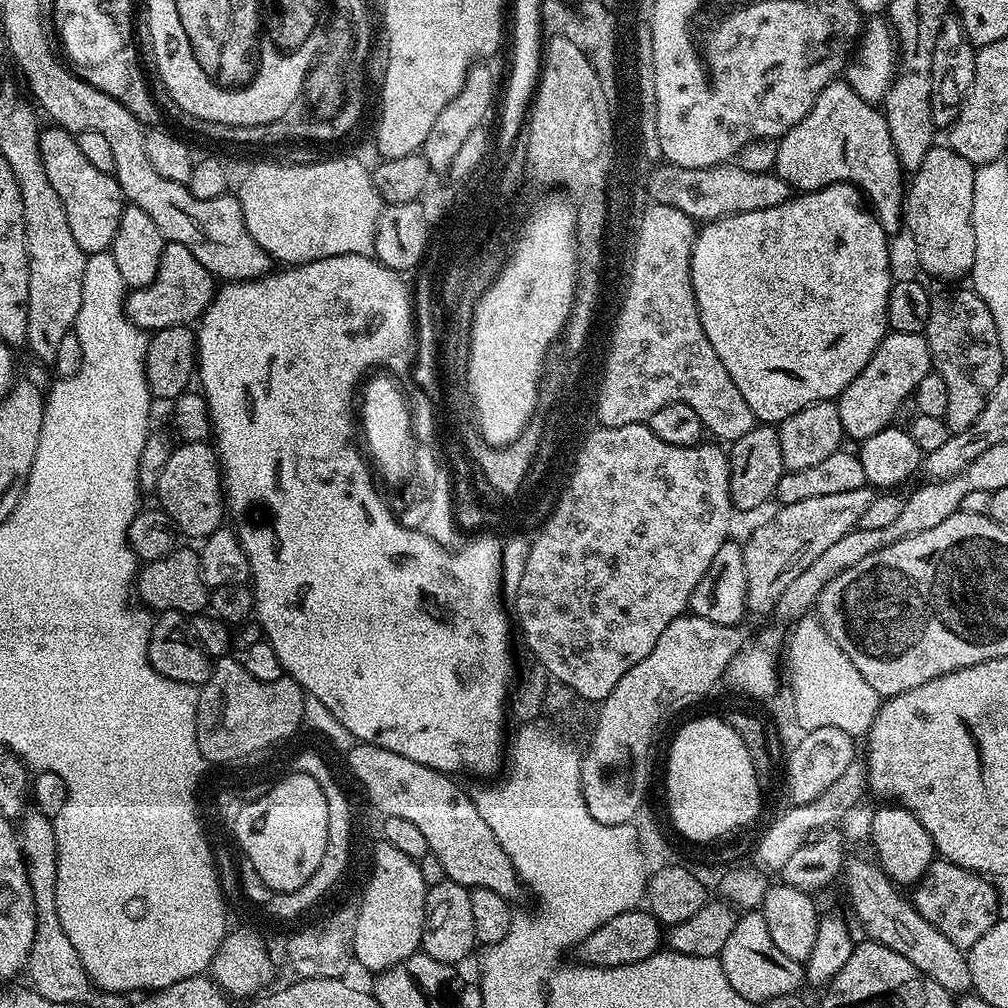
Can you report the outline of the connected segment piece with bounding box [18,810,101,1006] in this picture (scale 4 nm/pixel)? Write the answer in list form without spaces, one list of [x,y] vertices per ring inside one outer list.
[[[25,811],[18,820],[18,839],[20,852],[24,856],[26,878],[30,882],[30,894],[36,907],[36,933],[26,965],[26,976],[32,979],[31,987],[50,1002],[100,1006],[101,989],[86,974],[82,958],[78,958],[78,950],[70,946],[70,938],[66,938],[66,930],[62,930],[62,922],[56,913],[58,842],[55,823],[38,811]]]

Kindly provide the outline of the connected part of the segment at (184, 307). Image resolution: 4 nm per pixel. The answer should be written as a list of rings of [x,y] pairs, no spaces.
[[[168,242],[162,250],[162,262],[158,262],[158,274],[154,274],[154,282],[131,289],[124,301],[124,312],[131,324],[149,334],[166,326],[191,325],[204,315],[217,291],[217,277],[206,270],[206,266],[202,266],[202,262],[198,262],[198,258],[194,258],[186,246]]]

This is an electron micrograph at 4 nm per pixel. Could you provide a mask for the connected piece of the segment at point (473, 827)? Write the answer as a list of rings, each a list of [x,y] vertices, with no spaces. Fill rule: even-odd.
[[[356,742],[346,752],[346,758],[353,778],[364,787],[369,802],[381,812],[381,817],[406,818],[418,826],[426,838],[430,855],[442,862],[447,879],[469,890],[494,890],[502,894],[502,898],[515,901],[520,888],[522,892],[520,877],[506,850],[502,850],[498,838],[494,838],[494,830],[490,830],[482,814],[478,814],[471,795],[463,792],[449,773],[410,762],[410,758],[402,758],[402,754],[394,754],[394,750],[382,750],[382,746],[373,744]]]

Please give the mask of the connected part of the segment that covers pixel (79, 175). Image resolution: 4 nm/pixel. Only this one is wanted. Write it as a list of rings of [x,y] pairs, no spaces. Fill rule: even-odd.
[[[45,127],[40,133],[40,153],[42,154],[42,166],[46,166],[46,175],[50,177],[54,191],[58,193],[58,198],[62,198],[62,206],[66,206],[66,219],[70,222],[70,231],[74,234],[74,242],[78,242],[78,246],[85,254],[109,251],[118,230],[118,218],[122,218],[122,210],[126,203],[115,175],[97,170],[82,154],[82,150],[78,150],[75,135],[66,128]]]

